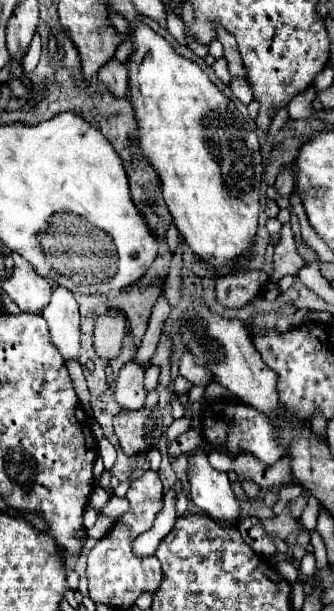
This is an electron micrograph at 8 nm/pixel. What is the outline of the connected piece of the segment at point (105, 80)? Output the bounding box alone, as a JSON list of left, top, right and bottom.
[98,60,128,98]

